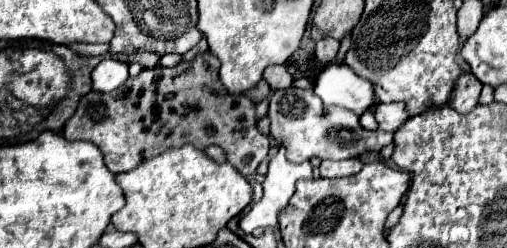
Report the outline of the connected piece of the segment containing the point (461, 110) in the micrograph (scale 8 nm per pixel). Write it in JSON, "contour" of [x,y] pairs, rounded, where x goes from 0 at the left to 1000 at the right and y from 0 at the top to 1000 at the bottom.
{"contour":[[[915,290],[899,323],[899,347],[892,363],[884,427],[892,427],[903,460],[923,460],[927,444],[939,435],[943,395],[947,395],[947,363],[951,363],[951,331],[939,323],[935,298]]]}

